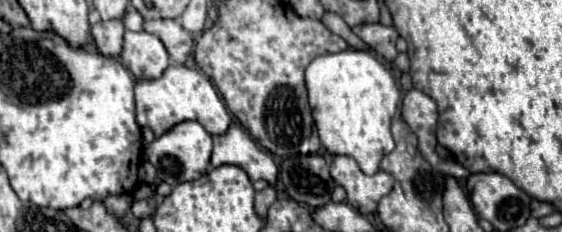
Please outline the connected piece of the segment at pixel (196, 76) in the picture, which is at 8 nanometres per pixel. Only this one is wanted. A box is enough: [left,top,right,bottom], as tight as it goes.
[135,66,231,136]

